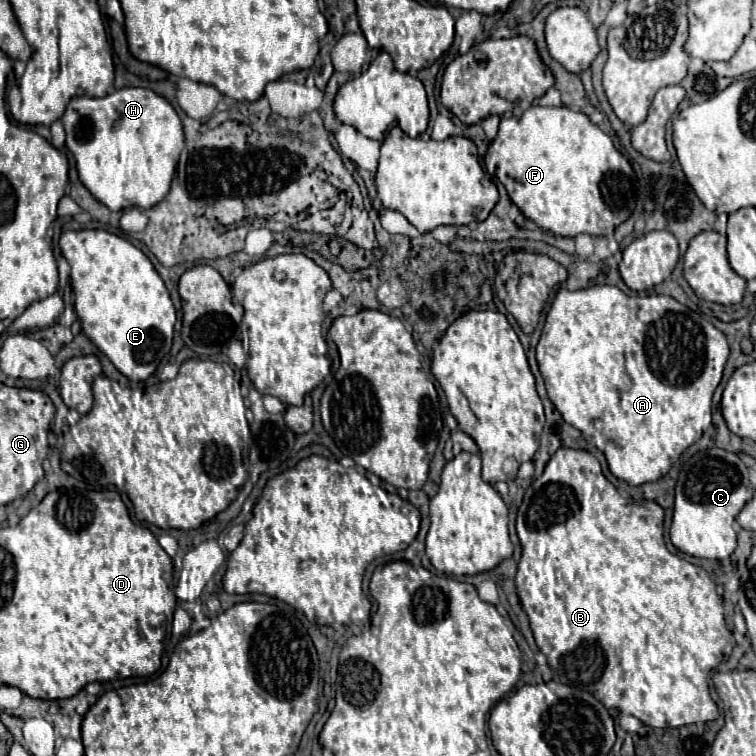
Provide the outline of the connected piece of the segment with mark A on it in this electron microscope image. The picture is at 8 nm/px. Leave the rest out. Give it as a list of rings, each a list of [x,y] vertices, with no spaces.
[[[609,284],[589,286],[589,288],[583,288],[583,290],[561,288],[557,292],[553,304],[551,304],[551,310],[549,310],[547,318],[545,318],[545,328],[543,328],[541,340],[537,344],[537,364],[539,364],[539,370],[545,378],[545,386],[547,386],[547,394],[551,398],[551,402],[555,404],[555,408],[559,410],[559,414],[563,416],[563,420],[567,424],[581,430],[585,440],[595,444],[605,454],[605,458],[609,462],[609,470],[613,472],[613,476],[617,476],[619,480],[625,480],[631,486],[639,486],[639,484],[645,484],[645,482],[655,482],[663,474],[667,474],[669,468],[673,466],[673,462],[677,462],[679,456],[693,442],[697,442],[701,438],[701,434],[712,425],[713,392],[721,382],[727,356],[729,356],[729,344],[727,344],[725,334],[721,330],[717,330],[711,322],[701,318],[697,312],[679,304],[675,298],[661,296],[661,294],[629,296],[629,294],[621,292],[617,286],[609,286]]]

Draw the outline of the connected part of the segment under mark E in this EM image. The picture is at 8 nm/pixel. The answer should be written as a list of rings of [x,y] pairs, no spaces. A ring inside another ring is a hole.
[[[67,230],[59,238],[63,256],[71,266],[71,286],[75,294],[75,312],[81,318],[85,336],[115,364],[115,368],[129,380],[147,380],[169,354],[175,326],[175,308],[171,296],[151,264],[151,260],[129,240],[115,236],[107,230]]]

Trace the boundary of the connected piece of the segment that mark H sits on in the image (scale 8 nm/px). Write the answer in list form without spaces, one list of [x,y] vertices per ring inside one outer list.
[[[121,88],[103,98],[73,98],[61,118],[67,132],[67,148],[77,162],[79,180],[85,188],[107,208],[123,210],[131,206],[151,208],[165,198],[171,186],[171,178],[177,168],[179,154],[183,150],[183,126],[175,108],[167,98],[155,94],[149,88]]]

